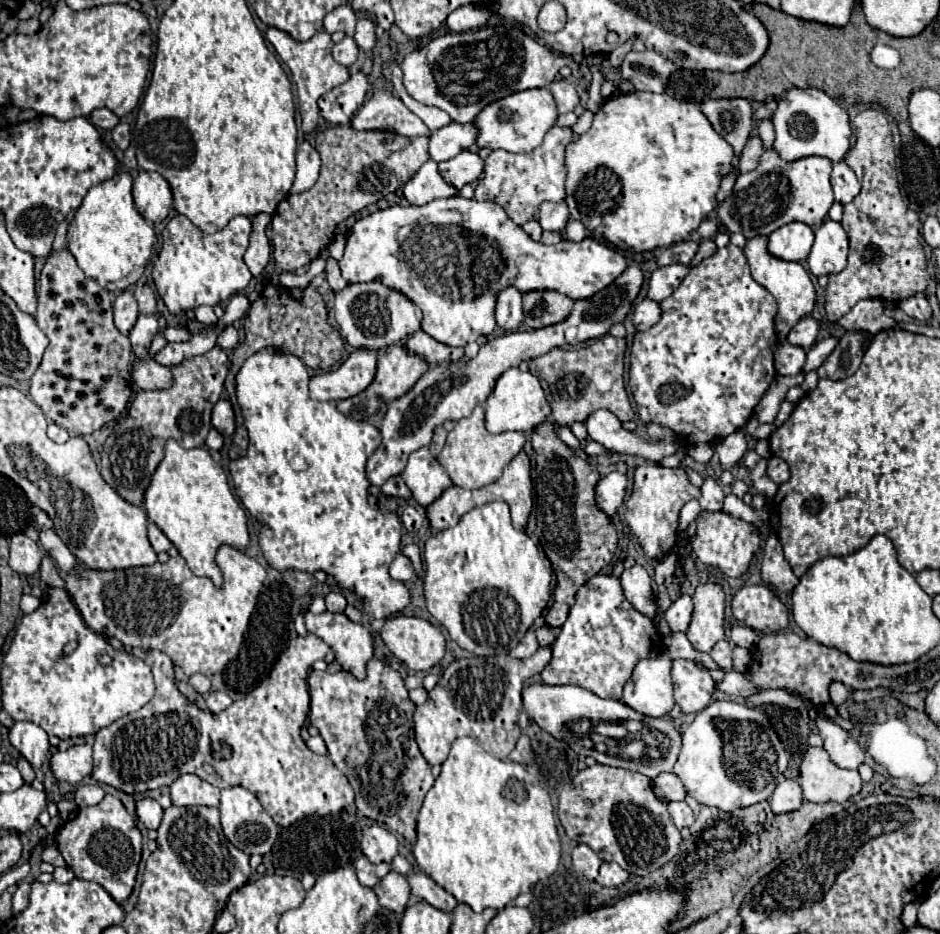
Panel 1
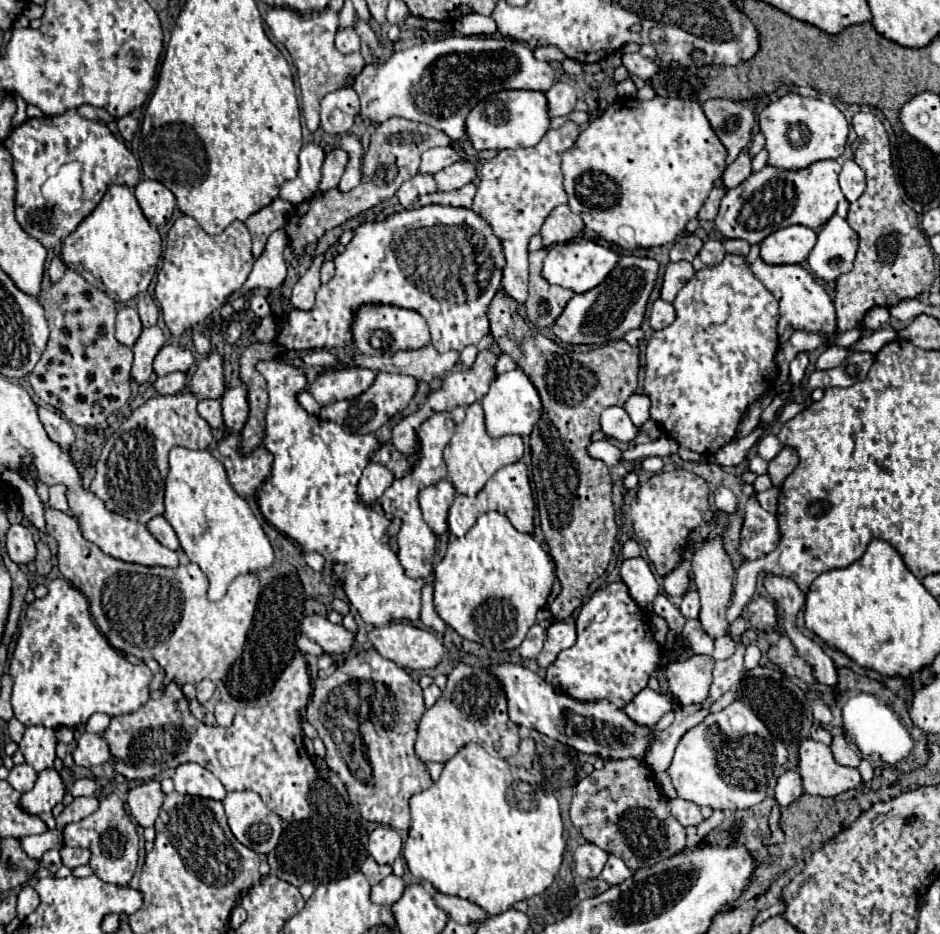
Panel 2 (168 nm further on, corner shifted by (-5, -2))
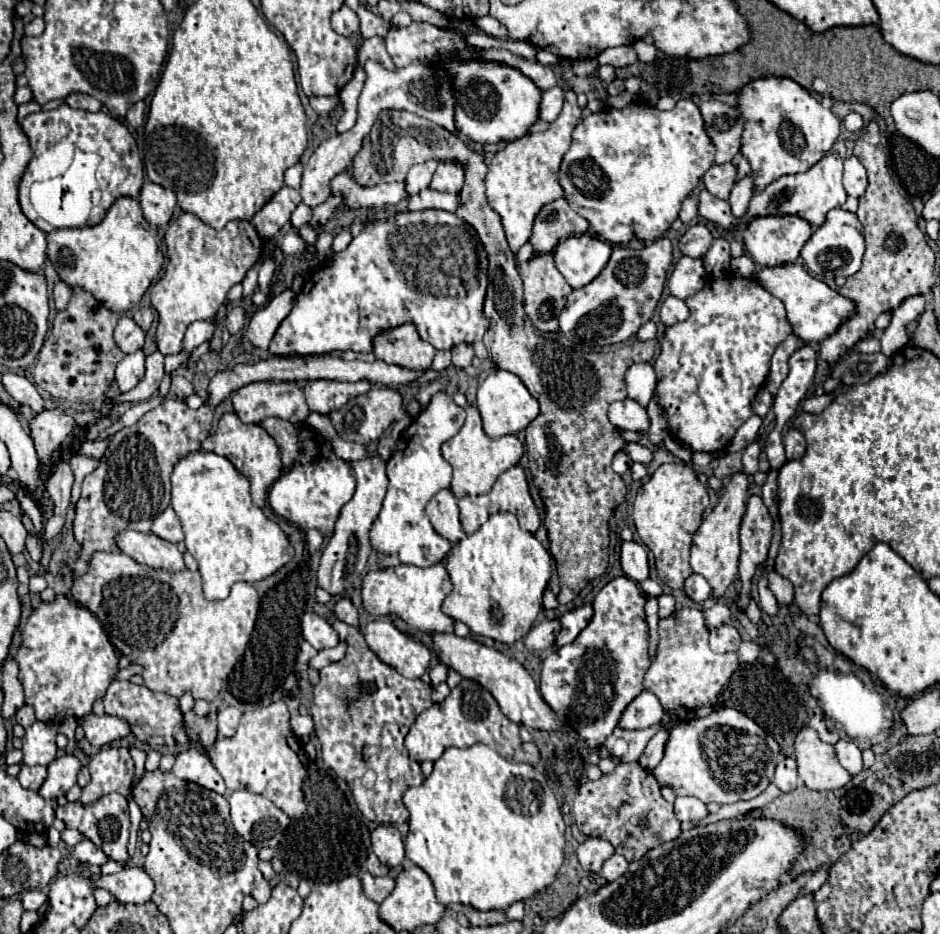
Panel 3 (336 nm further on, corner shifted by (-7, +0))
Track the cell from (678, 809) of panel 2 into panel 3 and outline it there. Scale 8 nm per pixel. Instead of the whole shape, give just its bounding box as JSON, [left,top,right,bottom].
[674,796,708,824]

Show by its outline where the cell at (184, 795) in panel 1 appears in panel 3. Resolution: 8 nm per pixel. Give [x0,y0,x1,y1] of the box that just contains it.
[172,748,226,796]

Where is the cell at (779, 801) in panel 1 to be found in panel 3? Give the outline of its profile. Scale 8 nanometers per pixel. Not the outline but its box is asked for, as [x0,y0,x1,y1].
[774,758,798,792]

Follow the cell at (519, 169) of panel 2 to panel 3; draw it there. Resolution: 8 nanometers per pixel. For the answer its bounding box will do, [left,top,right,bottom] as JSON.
[486,90,582,256]

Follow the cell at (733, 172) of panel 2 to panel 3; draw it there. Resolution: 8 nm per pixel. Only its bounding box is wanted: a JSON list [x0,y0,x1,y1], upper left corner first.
[702,162,738,200]

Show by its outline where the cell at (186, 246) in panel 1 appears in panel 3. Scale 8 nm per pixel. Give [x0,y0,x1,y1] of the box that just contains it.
[150,214,264,356]

